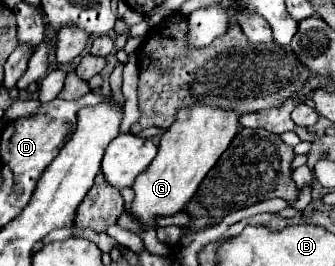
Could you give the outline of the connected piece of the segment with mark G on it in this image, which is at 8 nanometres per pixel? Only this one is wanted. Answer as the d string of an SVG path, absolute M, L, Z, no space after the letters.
M190 104L190 106L180 108L176 112L176 122L162 134L158 154L152 160L150 168L142 176L138 176L134 182L136 198L132 202L130 214L134 214L140 220L140 224L144 224L144 226L156 226L156 222L154 222L156 216L172 216L172 214L180 212L184 208L184 202L188 202L188 198L194 194L196 186L200 186L200 182L204 180L208 170L218 162L222 152L230 146L232 138L238 134L238 130L240 130L238 118L240 118L240 114L234 110L224 110L224 108L208 106L208 104Z

